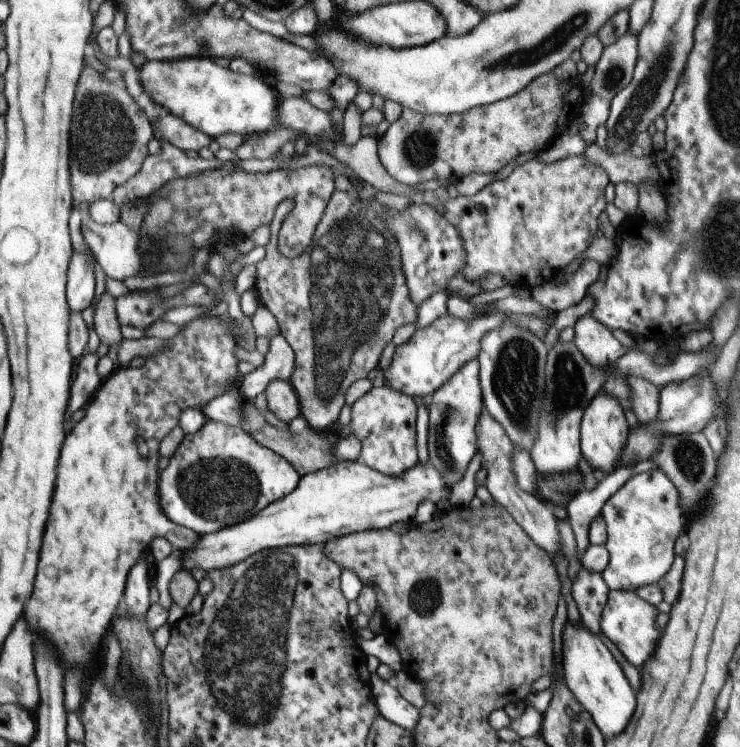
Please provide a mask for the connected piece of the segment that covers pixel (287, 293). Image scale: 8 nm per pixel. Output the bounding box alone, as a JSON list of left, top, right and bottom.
[255,187,418,434]

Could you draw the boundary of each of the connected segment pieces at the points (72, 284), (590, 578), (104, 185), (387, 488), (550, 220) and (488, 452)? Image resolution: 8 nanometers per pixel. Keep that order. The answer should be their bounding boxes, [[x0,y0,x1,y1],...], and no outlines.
[[67,249,98,314],[571,567,611,634],[70,63,154,203],[183,460,451,574],[445,154,610,290],[475,410,563,560]]

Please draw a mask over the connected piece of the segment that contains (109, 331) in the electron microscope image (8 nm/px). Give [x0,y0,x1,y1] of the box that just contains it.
[94,292,123,346]

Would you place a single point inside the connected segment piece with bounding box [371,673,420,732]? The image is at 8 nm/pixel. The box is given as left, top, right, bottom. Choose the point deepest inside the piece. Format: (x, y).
(391, 704)

